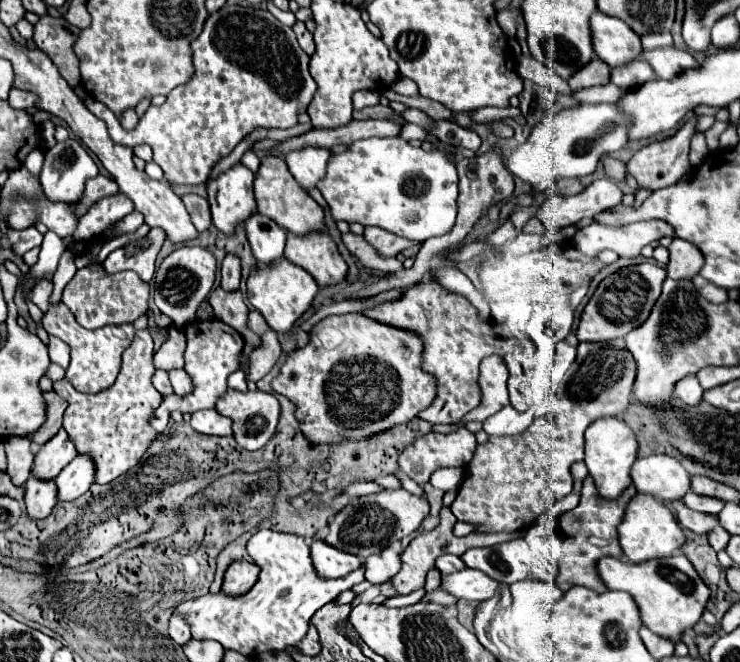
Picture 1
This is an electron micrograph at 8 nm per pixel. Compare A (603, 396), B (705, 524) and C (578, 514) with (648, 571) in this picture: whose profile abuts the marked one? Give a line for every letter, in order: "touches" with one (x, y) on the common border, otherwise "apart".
A: apart
B: apart
C: touches (598, 572)

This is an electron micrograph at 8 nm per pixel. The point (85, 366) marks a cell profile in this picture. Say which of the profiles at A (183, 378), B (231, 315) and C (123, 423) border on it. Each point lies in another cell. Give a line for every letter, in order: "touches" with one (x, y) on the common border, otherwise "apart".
A: apart
B: apart
C: touches (116, 376)

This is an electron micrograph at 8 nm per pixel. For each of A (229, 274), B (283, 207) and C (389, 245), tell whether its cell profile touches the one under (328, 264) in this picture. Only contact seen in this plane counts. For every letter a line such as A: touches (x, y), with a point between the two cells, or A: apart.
A: apart
B: touches (306, 232)
C: apart

